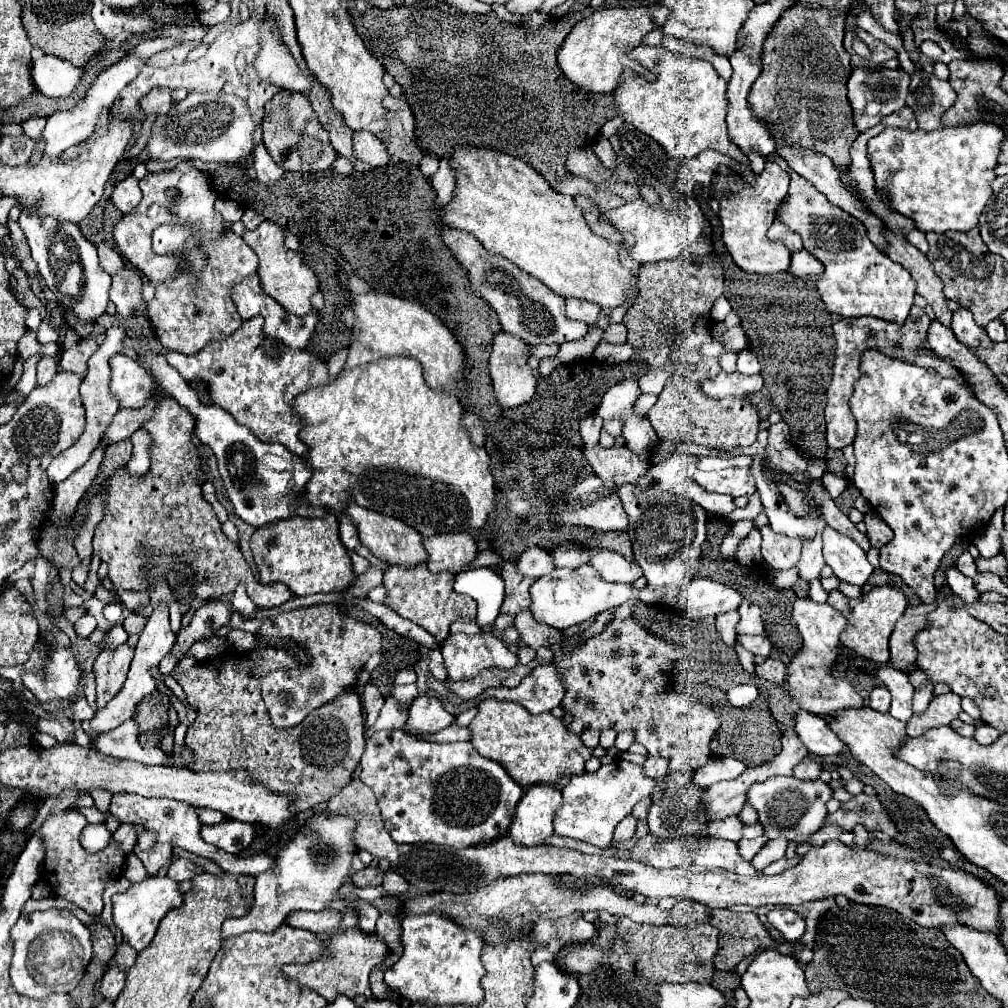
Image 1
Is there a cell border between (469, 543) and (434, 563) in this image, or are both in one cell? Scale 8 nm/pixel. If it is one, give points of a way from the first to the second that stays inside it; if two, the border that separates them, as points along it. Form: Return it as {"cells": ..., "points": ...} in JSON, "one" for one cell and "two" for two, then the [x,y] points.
{"cells":"one","points":[[450,547],[444,566]]}

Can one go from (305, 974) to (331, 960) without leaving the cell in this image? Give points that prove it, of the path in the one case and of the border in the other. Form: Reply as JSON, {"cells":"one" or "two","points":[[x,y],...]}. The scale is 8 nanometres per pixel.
{"cells":"one","points":[[320,983]]}

